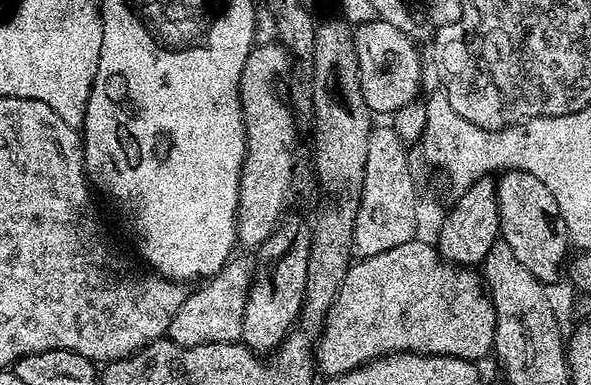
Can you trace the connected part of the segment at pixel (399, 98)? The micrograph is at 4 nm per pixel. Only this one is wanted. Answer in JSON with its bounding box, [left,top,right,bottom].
[354,19,422,114]

